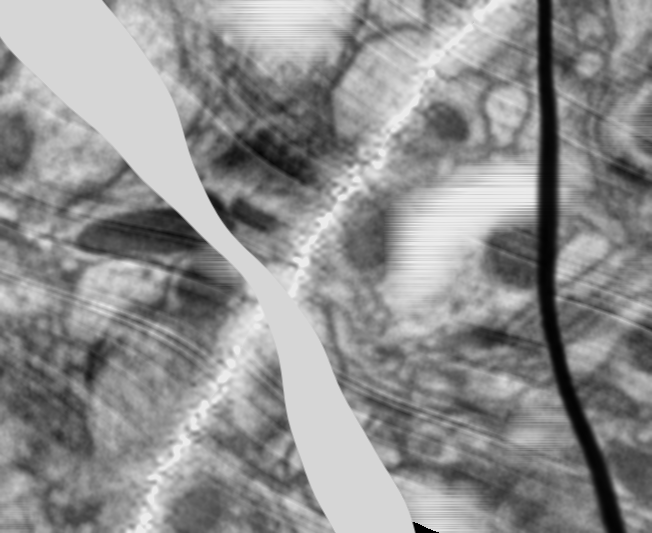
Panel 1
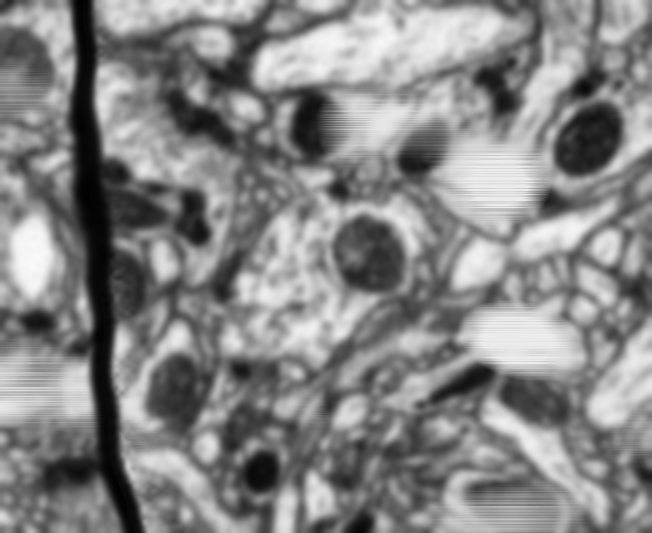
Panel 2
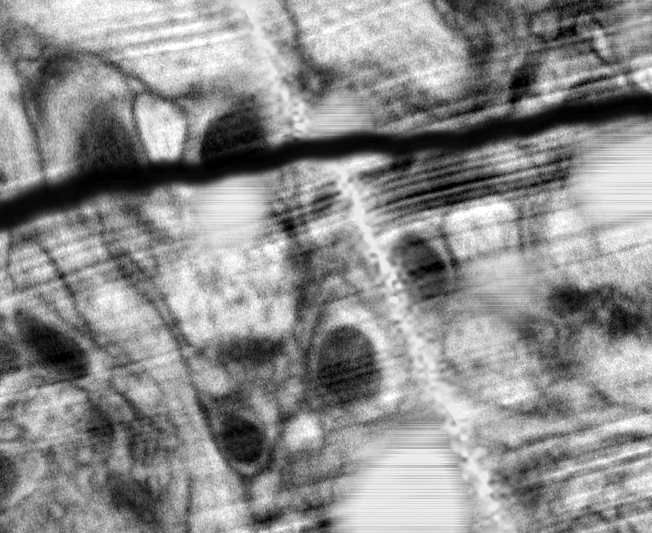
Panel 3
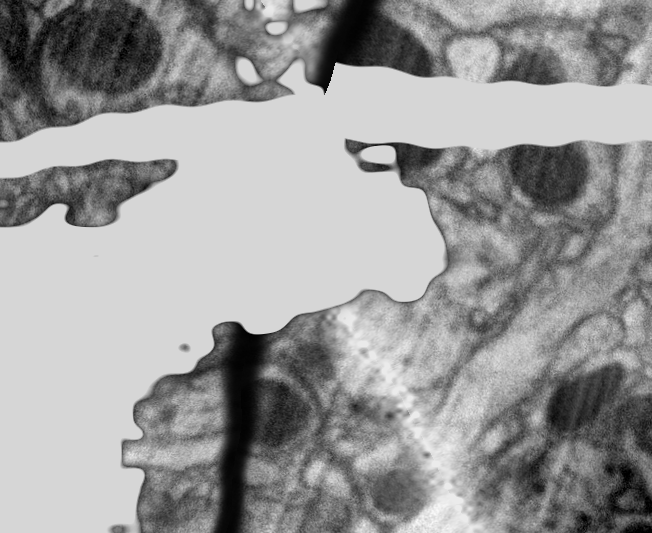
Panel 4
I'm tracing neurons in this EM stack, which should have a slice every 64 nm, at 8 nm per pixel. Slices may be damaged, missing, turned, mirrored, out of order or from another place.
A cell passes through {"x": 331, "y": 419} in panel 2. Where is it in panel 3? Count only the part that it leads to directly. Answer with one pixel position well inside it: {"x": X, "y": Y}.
{"x": 143, "y": 392}

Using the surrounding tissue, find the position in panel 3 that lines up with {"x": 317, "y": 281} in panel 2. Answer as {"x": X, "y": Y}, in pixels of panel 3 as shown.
{"x": 201, "y": 248}

